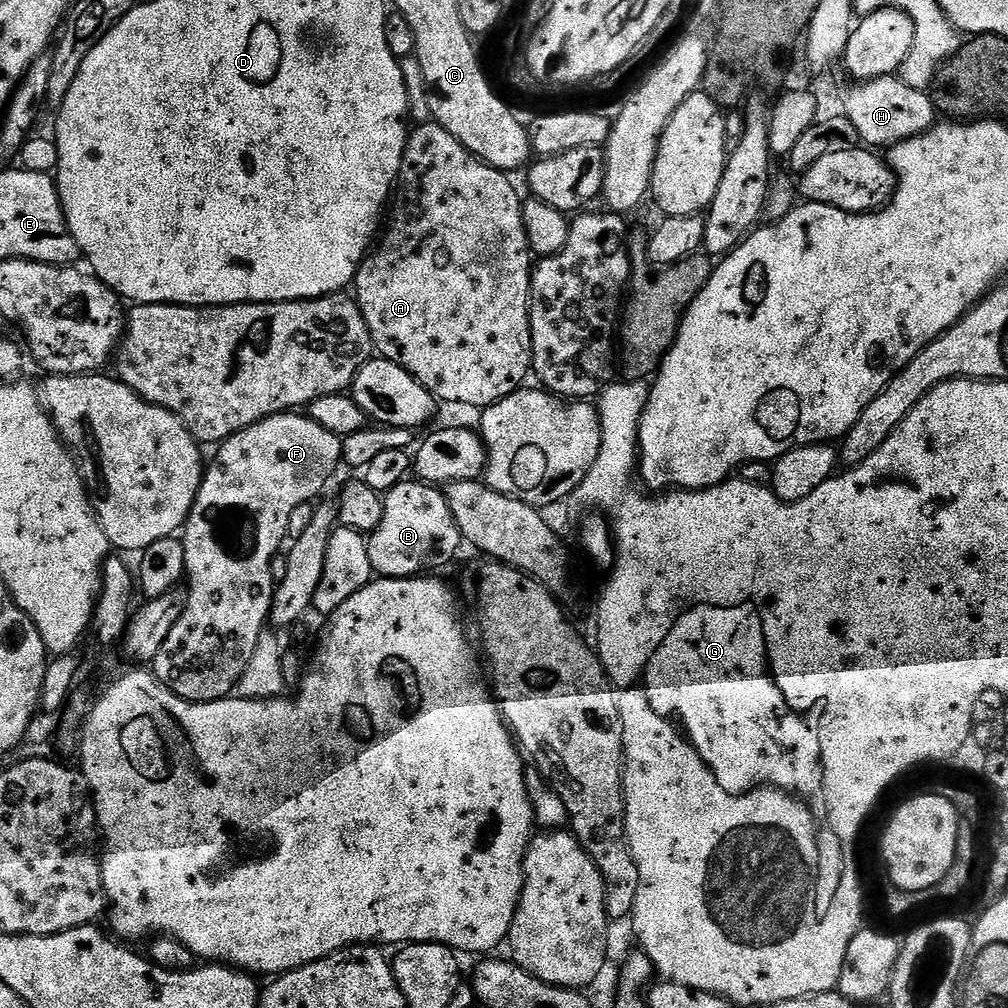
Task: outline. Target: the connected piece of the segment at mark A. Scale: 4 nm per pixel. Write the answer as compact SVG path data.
M427 123L421 128L411 129L408 145L404 147L400 175L396 177L394 195L390 200L390 211L386 216L388 229L384 232L384 241L369 251L356 271L354 299L360 305L360 313L364 315L372 335L375 351L383 359L406 369L437 401L444 403L445 400L448 404L465 404L468 408L483 410L517 391L527 381L524 379L530 376L532 335L528 329L528 302L532 291L534 257L528 250L528 239L522 222L522 196L516 193L515 186L508 181L511 179L466 150L466 146L462 146L462 142L458 142L458 138L454 138L454 134L447 132L440 124Z

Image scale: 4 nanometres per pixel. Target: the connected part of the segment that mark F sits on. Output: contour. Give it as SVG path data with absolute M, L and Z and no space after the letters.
M281 414L278 416L267 416L265 420L260 420L256 424L251 424L248 428L243 428L241 432L235 432L227 440L223 441L215 449L216 457L210 460L204 473L204 481L200 484L200 489L196 495L196 501L192 507L192 513L188 515L188 522L182 529L182 543L184 546L184 570L186 573L186 591L188 601L186 610L178 622L174 622L174 630L170 630L170 638L162 642L162 650L158 650L155 660L151 661L150 668L157 680L165 684L175 696L182 697L195 704L205 704L231 697L236 691L236 684L242 677L242 672L246 668L250 656L258 644L261 631L269 623L268 612L272 609L272 594L274 591L274 581L272 579L272 560L281 551L280 543L285 543L288 527L290 526L290 514L298 510L298 506L312 504L317 499L316 495L328 484L328 479L332 476L336 464L341 463L340 444L328 444L330 430L325 430L319 426L306 414Z

